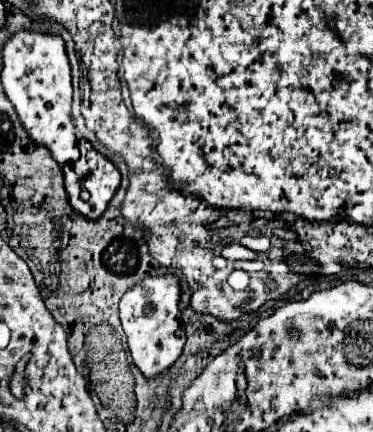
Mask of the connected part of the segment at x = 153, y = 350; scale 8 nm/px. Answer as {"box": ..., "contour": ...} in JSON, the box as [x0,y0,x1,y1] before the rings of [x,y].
{"box":[119,274,185,378],"contour":[[[159,274],[137,282],[123,294],[119,302],[119,318],[127,334],[133,364],[143,372],[145,378],[153,378],[155,374],[167,370],[181,356],[185,336],[179,336],[181,332],[179,298],[181,298],[179,278],[175,274]]]}

